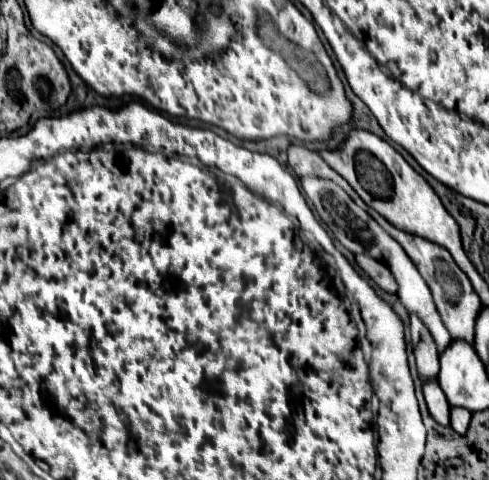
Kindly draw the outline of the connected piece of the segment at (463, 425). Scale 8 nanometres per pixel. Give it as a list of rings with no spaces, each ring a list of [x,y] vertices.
[[[451,408],[451,428],[465,436],[467,430],[469,430],[469,424],[471,424],[471,412],[465,410],[465,408]]]

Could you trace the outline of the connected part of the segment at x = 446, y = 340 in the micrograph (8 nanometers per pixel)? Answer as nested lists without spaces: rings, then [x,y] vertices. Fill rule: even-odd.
[[[309,176],[309,178],[303,178],[303,180],[301,180],[301,186],[303,186],[307,198],[313,202],[313,206],[315,206],[319,218],[323,220],[323,224],[333,232],[333,236],[335,236],[349,252],[353,252],[353,254],[363,254],[363,252],[365,252],[365,254],[369,254],[371,258],[383,262],[383,264],[393,272],[393,276],[395,276],[395,280],[397,280],[397,284],[399,284],[397,296],[399,296],[399,300],[401,300],[401,304],[407,308],[409,314],[417,316],[417,318],[425,324],[425,328],[431,332],[431,336],[433,336],[433,340],[435,340],[435,344],[437,344],[437,352],[439,352],[439,354],[445,352],[445,350],[449,348],[449,344],[451,344],[451,336],[449,336],[447,328],[443,326],[443,322],[441,322],[441,318],[439,318],[439,312],[437,312],[437,308],[435,308],[435,304],[433,304],[433,298],[431,298],[431,292],[429,292],[425,280],[421,278],[421,274],[417,272],[417,268],[411,264],[411,260],[409,260],[409,256],[405,254],[405,250],[403,250],[365,210],[361,210],[361,208],[349,198],[349,194],[347,194],[345,190],[341,190],[341,188],[339,188],[337,184],[333,184],[331,180],[321,180],[321,178]]]

